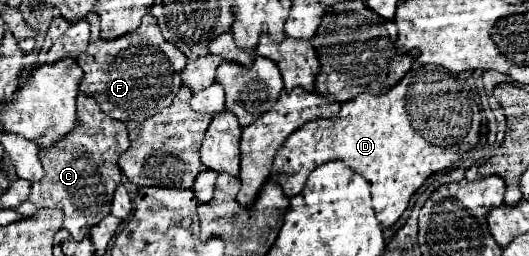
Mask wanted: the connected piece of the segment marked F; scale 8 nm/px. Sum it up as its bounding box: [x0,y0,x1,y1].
[77,18,187,122]

